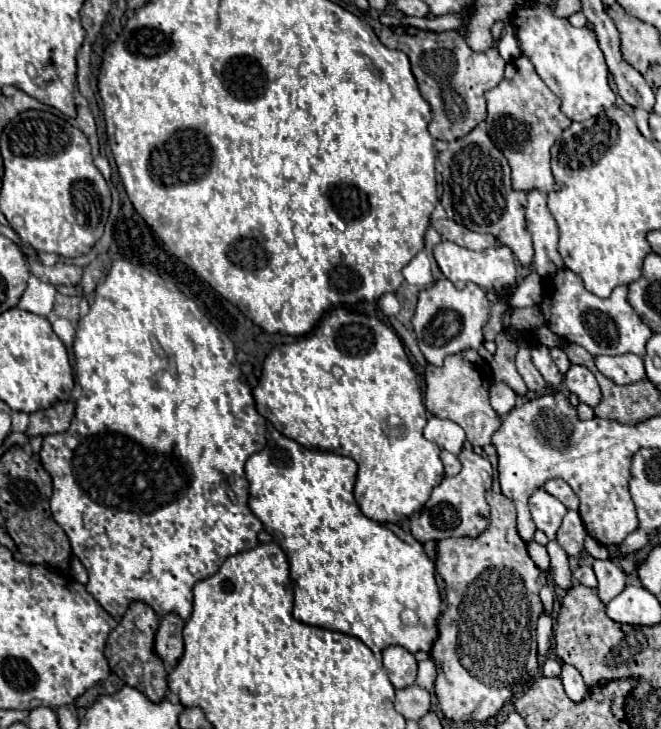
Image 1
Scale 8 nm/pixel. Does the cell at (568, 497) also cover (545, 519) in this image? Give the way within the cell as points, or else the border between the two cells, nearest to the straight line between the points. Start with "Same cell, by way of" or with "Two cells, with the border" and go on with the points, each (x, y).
Two cells, with the border (543, 488), (546, 491), (548, 491), (550, 495), (556, 497), (558, 501), (561, 501), (569, 510)

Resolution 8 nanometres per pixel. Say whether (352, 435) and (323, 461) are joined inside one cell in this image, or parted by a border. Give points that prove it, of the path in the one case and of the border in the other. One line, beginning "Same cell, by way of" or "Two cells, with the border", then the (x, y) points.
Two cells, with the border (278, 434), (285, 435), (308, 449), (329, 451), (354, 459), (358, 464), (354, 490), (356, 503), (368, 519), (376, 521)

